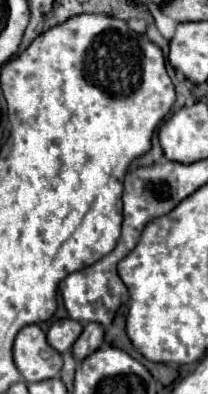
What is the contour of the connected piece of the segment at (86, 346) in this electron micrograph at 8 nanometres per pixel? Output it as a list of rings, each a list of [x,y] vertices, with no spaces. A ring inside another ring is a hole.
[[[86,323],[82,335],[76,339],[72,353],[74,357],[80,361],[84,357],[88,357],[92,351],[96,351],[104,341],[104,327],[100,327],[100,323]]]

